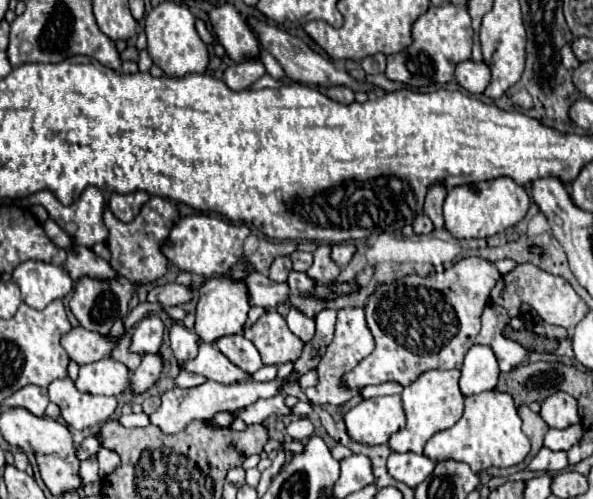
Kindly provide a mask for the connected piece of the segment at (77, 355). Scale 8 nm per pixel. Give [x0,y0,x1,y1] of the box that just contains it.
[60,327,116,365]

